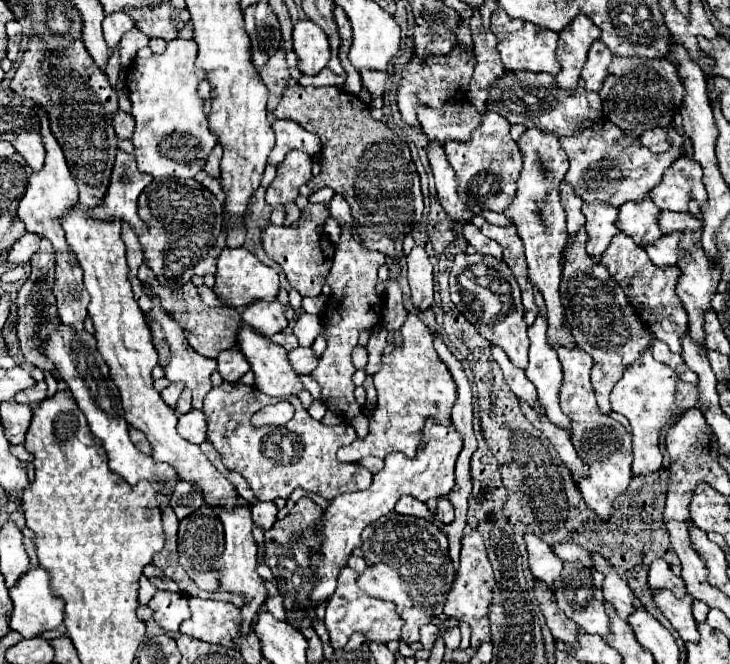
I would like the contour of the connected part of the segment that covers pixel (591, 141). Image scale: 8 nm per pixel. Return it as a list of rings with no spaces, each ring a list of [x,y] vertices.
[[[601,120],[597,126],[591,126],[577,136],[559,140],[561,148],[569,156],[569,170],[565,174],[565,180],[585,202],[593,202],[597,198],[609,198],[613,206],[621,206],[629,200],[637,202],[655,186],[659,186],[663,172],[683,156],[683,136],[677,130],[669,130],[667,140],[671,142],[671,150],[665,154],[653,154],[641,144],[639,138],[625,134],[619,126],[613,126],[611,120]]]

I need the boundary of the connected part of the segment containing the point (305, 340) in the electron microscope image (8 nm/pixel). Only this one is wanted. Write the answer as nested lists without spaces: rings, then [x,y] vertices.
[[[301,314],[293,326],[293,334],[299,338],[299,346],[311,346],[315,338],[321,334],[323,322],[317,314]]]

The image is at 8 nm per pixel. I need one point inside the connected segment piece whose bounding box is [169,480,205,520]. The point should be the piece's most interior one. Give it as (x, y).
(188, 498)

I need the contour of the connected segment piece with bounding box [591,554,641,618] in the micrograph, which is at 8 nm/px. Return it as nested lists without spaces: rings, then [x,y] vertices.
[[[591,554],[591,556],[593,556],[593,562],[595,562],[595,568],[605,574],[605,582],[603,582],[603,596],[605,596],[605,600],[615,606],[619,616],[629,618],[641,606],[639,600],[631,592],[629,584],[609,566],[607,560],[603,560],[601,554]]]

